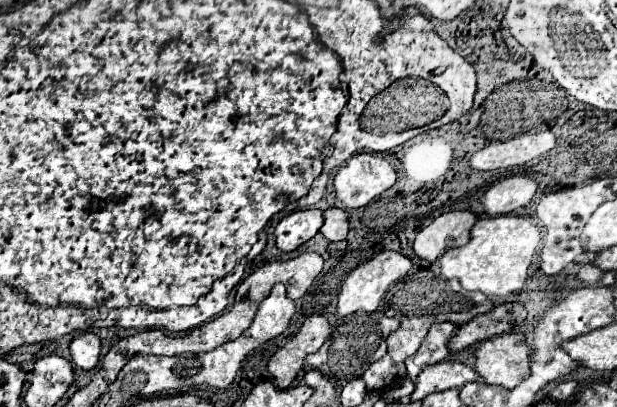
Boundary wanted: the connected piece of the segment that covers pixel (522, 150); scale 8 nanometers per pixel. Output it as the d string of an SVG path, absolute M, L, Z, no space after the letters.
M527 132L521 136L515 136L507 142L489 142L485 148L477 150L469 158L471 170L499 170L509 166L525 164L537 156L547 154L551 148L555 148L557 138L551 132Z

